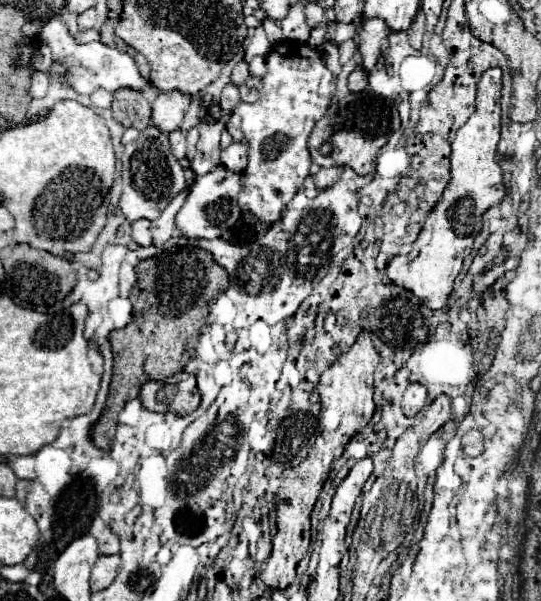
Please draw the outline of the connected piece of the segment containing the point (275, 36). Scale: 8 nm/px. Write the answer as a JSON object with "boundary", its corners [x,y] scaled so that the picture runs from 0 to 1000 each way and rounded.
{"boundary":[[[497,30],[482,35],[499,73],[508,75],[527,67],[518,43]]]}

